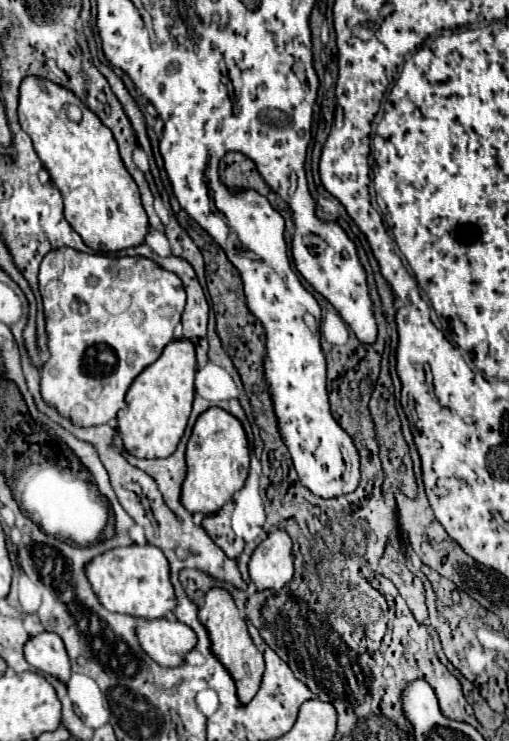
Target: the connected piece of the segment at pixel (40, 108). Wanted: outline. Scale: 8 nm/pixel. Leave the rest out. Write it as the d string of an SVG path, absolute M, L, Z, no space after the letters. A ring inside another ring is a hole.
M26 77L26 81L22 81L18 119L22 129L30 135L52 183L62 193L66 221L82 241L98 253L116 253L142 245L148 233L148 217L140 201L138 185L126 171L110 129L106 129L74 93L38 77ZM66 103L82 107L80 123L72 123L66 117Z

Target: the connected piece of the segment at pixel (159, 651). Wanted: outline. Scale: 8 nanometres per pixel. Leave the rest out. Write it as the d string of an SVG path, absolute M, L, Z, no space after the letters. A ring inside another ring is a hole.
M142 619L136 637L144 653L162 667L178 667L182 657L194 649L196 637L188 625L168 619Z

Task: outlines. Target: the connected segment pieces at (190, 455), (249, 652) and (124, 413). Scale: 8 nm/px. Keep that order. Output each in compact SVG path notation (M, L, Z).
M208 409L198 417L186 445L186 477L180 491L180 503L192 515L216 515L232 501L232 495L244 487L248 465L248 439L240 421L224 409Z
M224 589L208 591L204 599L204 607L198 611L198 619L208 631L212 655L224 665L224 669L230 673L230 677L236 683L240 705L248 705L260 689L260 681L264 673L264 659L262 659L262 653L258 653L258 647L252 643L246 631L246 621L242 613L238 611L238 607L234 605L234 599L230 597L230 593L226 593Z
M172 341L160 359L146 367L130 385L126 405L118 411L118 433L124 449L134 457L156 459L174 453L192 411L196 353L190 341Z

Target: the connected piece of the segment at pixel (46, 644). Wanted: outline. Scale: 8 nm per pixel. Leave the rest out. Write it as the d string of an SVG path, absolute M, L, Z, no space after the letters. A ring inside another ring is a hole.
M42 631L40 635L28 639L24 649L26 661L36 667L42 673L54 675L64 685L70 679L70 659L66 657L66 649L62 645L62 639L56 633Z

